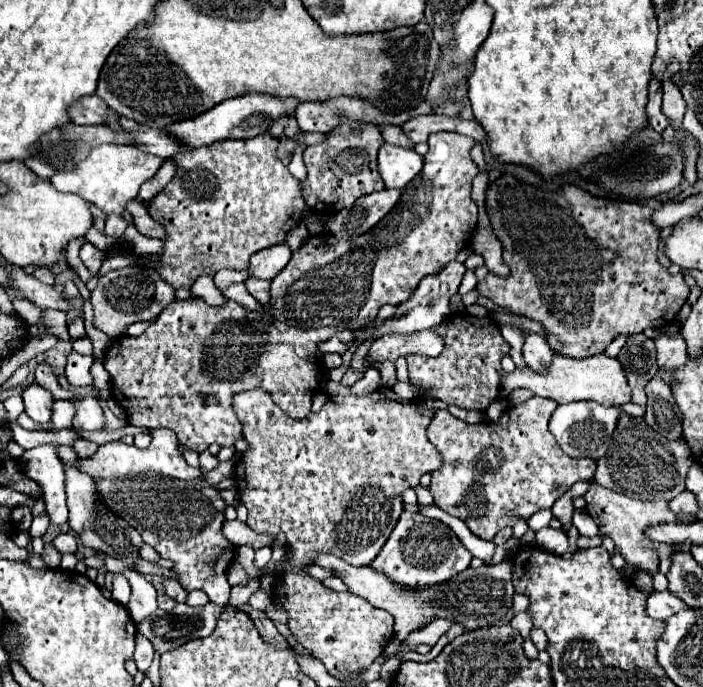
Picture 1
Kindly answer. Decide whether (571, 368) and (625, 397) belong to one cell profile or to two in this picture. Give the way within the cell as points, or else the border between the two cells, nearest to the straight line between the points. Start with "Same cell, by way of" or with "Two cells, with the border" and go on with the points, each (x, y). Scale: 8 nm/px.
Same cell, by way of (599, 379)

